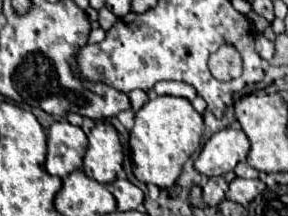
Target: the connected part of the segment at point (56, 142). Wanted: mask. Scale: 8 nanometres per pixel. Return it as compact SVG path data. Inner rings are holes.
M66 119L56 121L48 131L46 171L50 175L66 179L66 175L82 167L86 147L88 139L80 127L70 125Z

